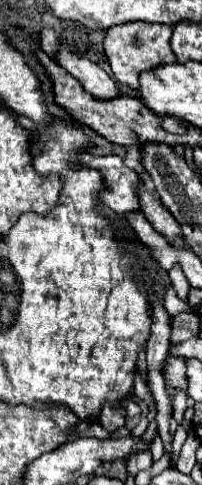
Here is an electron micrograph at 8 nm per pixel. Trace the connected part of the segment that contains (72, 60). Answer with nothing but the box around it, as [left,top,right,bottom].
[54,49,120,99]

